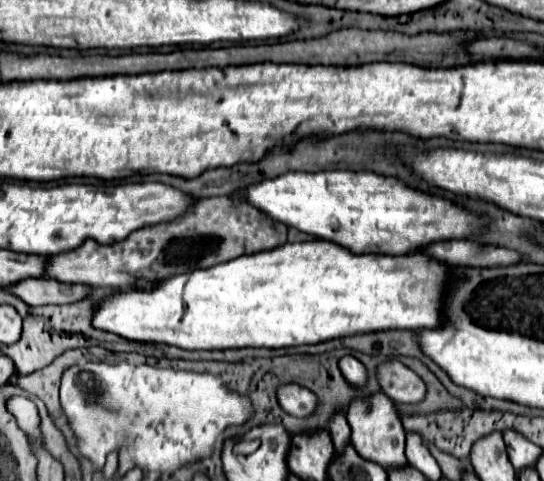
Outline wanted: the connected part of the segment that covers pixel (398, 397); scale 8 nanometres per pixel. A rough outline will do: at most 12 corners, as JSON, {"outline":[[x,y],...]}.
{"outline":[[400,361],[380,367],[382,391],[394,403],[426,399],[424,381]]}

